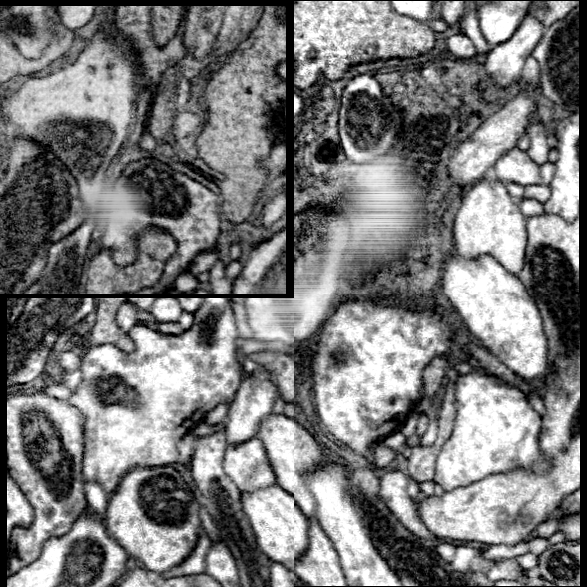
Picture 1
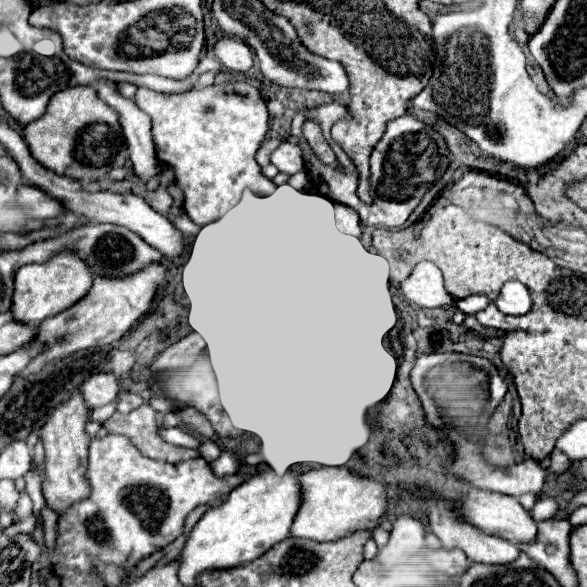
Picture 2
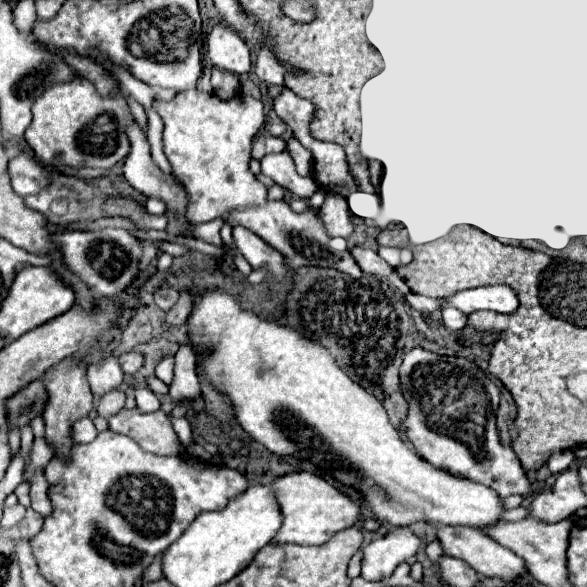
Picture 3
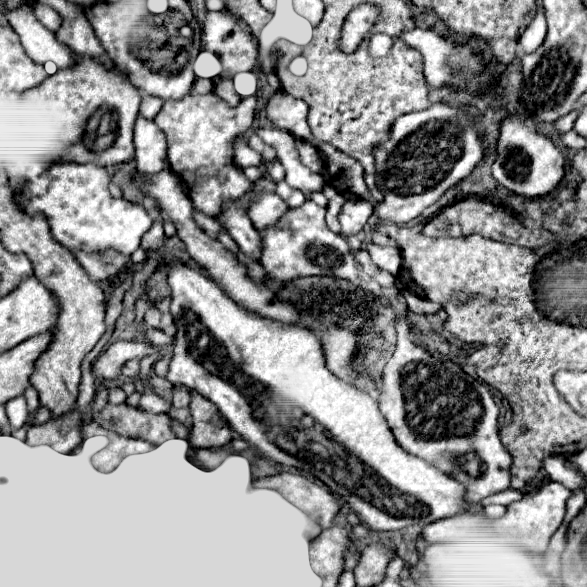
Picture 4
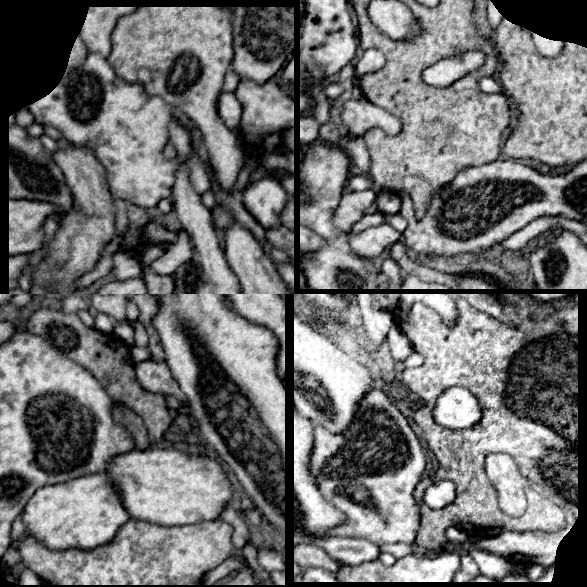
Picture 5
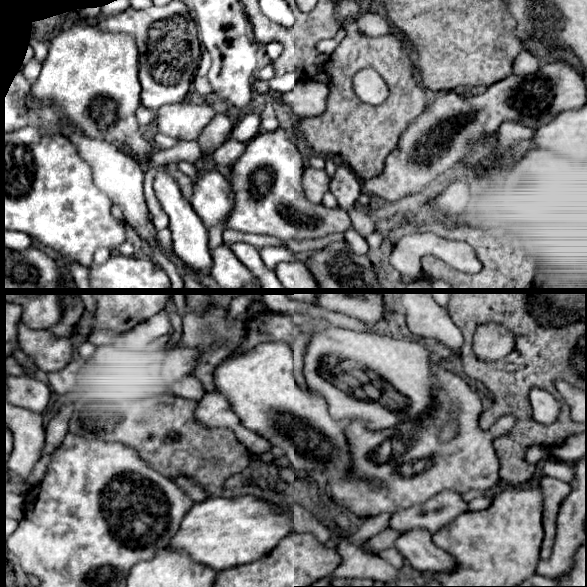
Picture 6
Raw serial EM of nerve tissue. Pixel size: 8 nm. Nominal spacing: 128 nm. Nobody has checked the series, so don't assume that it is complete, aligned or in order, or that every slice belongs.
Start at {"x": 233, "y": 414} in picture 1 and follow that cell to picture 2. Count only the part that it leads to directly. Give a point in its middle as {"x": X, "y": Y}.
{"x": 131, "y": 211}

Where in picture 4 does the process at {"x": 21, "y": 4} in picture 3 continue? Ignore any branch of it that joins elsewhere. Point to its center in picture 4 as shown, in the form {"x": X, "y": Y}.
{"x": 40, "y": 45}

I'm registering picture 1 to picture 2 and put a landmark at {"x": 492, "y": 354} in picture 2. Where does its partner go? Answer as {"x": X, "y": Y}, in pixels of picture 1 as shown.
{"x": 340, "y": 94}

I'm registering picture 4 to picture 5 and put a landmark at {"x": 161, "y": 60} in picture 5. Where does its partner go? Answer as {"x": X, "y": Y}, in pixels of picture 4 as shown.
{"x": 74, "y": 121}

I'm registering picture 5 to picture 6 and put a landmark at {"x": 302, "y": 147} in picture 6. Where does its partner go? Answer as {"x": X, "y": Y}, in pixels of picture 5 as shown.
{"x": 359, "y": 161}

